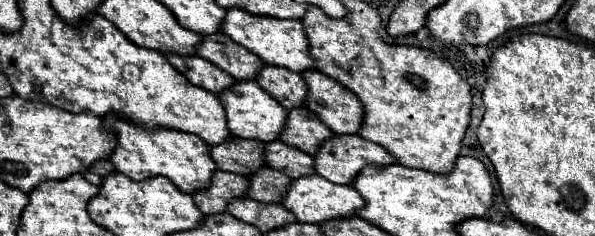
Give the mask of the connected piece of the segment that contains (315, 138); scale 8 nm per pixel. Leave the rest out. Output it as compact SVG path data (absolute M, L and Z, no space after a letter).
M306 107L290 109L286 125L280 133L280 141L292 145L308 155L314 155L322 141L330 139L334 133Z

